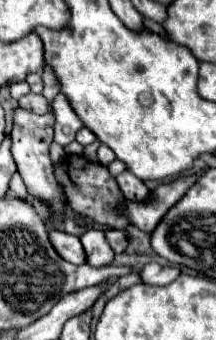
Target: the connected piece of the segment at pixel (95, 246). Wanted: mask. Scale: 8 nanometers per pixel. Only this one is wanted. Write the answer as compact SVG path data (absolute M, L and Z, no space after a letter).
M89 229L87 233L81 235L81 243L85 247L87 263L89 265L103 267L103 265L111 263L111 259L113 259L115 253L113 253L113 249L107 243L105 231L101 231L101 229Z

